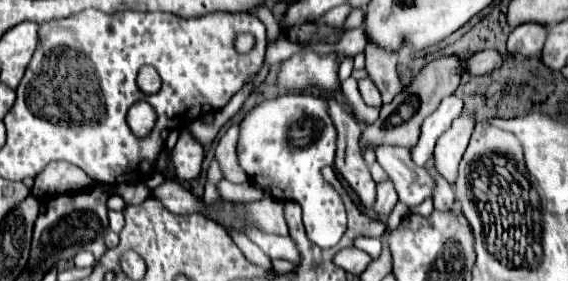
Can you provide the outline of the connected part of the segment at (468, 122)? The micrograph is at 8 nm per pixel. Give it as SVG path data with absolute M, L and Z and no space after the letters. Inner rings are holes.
M462 111L452 121L450 129L436 141L436 151L434 151L436 169L450 183L454 183L454 179L456 179L456 169L458 169L458 163L460 163L466 147L468 147L468 139L472 135L472 129L474 129L472 111L470 113Z

